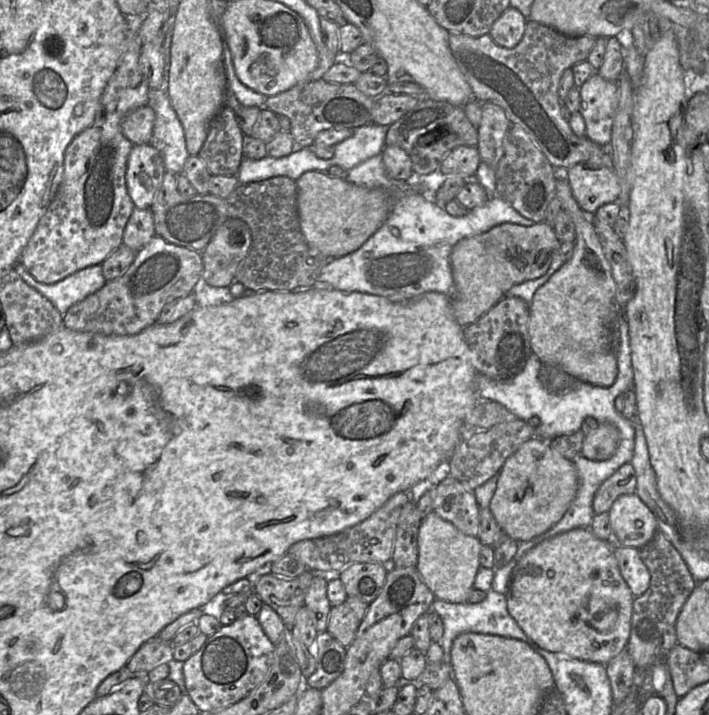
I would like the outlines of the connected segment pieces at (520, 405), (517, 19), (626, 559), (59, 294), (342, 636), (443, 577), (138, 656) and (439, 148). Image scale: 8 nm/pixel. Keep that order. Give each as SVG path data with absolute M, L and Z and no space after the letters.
M623 314L619 317L615 330L612 332L612 350L617 359L618 374L613 385L609 387L581 382L569 392L552 394L545 389L539 379L539 372L543 364L537 355L532 352L523 370L509 381L494 380L485 375L477 374L475 384L478 399L498 402L504 405L513 417L524 421L528 421L532 417L538 417L541 423L535 428L537 430L535 437L546 441L579 431L586 417L595 418L599 424L612 424L617 427L620 435L620 442L614 454L623 454L626 448L624 446L624 429L625 426L631 424L631 421L624 418L616 410L615 399L633 389L634 386L628 326Z
M508 7L493 23L489 35L501 47L513 48L522 39L528 19L514 7Z
M615 545L614 555L633 596L643 595L650 586L651 575L640 557L640 549Z
M17 263L14 270L29 286L50 300L62 316L72 305L84 300L107 282L100 264L76 271L53 284L37 281L21 263Z
M345 602L331 607L327 631L345 648L354 641L360 621Z
M432 511L422 518L417 544L416 568L436 599L452 603L468 603L480 568L479 558L482 547L480 540L463 534L453 524Z
M158 636L144 643L126 664L133 674L145 675L156 666L168 663L172 658L173 644Z
M421 97L411 111L389 125L385 144L400 147L409 155L414 175L426 175L439 169L443 159L454 148L477 146L478 133L463 107Z

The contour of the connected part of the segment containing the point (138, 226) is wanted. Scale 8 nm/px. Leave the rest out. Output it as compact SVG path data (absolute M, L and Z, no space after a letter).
M134 207L124 229L122 244L137 251L145 246L154 235L154 219L150 209Z

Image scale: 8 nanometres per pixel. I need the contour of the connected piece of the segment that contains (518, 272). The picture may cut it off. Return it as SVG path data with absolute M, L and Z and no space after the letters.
M546 221L528 227L503 223L459 241L450 255L456 287L451 301L457 322L463 328L467 327L504 298L511 287L543 276L560 244L554 229Z

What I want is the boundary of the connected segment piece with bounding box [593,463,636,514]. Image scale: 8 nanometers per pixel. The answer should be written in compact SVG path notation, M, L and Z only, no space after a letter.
M631 463L622 465L611 477L605 480L596 491L593 500L595 514L606 513L613 502L622 495L636 492L636 474Z

